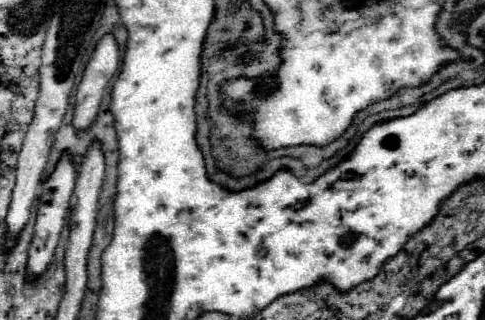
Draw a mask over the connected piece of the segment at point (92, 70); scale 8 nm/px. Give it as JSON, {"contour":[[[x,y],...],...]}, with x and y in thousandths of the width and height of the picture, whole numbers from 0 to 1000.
{"contour":[[[221,103],[200,134],[175,222],[171,247],[159,266],[159,322],[155,322],[155,372],[151,391],[159,403],[179,403],[204,347],[204,322],[225,247],[237,234],[245,209],[245,147],[237,109]]]}

